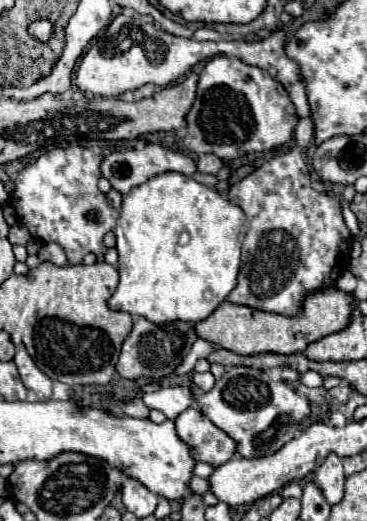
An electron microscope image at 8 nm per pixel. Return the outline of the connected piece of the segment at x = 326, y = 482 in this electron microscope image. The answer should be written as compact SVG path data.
M329 455L325 463L315 471L315 483L323 491L323 497L327 499L329 505L335 505L343 497L343 483L345 483L345 473L343 473L343 461L337 455Z

